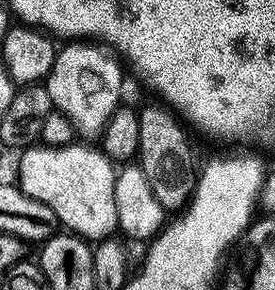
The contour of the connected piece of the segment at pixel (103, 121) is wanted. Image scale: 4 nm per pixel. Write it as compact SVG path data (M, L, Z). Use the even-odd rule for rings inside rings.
M71 42L58 49L56 64L46 78L45 87L49 90L49 98L53 98L55 112L63 115L83 135L80 137L84 141L95 142L102 137L103 131L124 103L123 72L125 73L124 65L112 49L98 42Z

